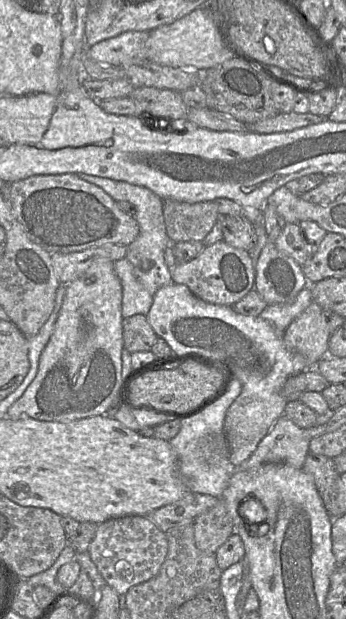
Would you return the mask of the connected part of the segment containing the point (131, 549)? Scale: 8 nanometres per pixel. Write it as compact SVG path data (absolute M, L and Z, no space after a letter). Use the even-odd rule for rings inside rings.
M128 515L97 524L96 535L87 552L106 585L117 594L125 595L131 587L144 583L158 574L168 552L168 539L166 532L160 530L148 517Z

